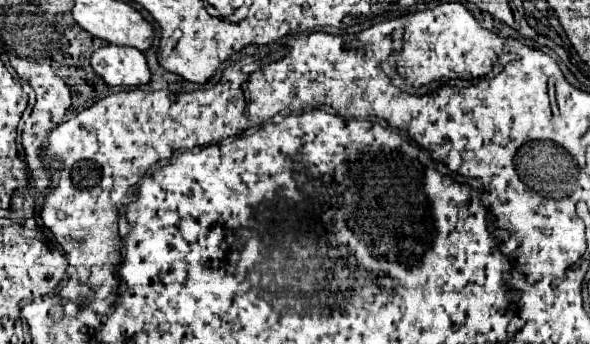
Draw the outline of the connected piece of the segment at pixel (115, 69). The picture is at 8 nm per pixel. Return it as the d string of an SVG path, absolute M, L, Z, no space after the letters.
M104 46L92 54L92 68L108 86L142 86L150 82L150 68L140 50L132 46Z

